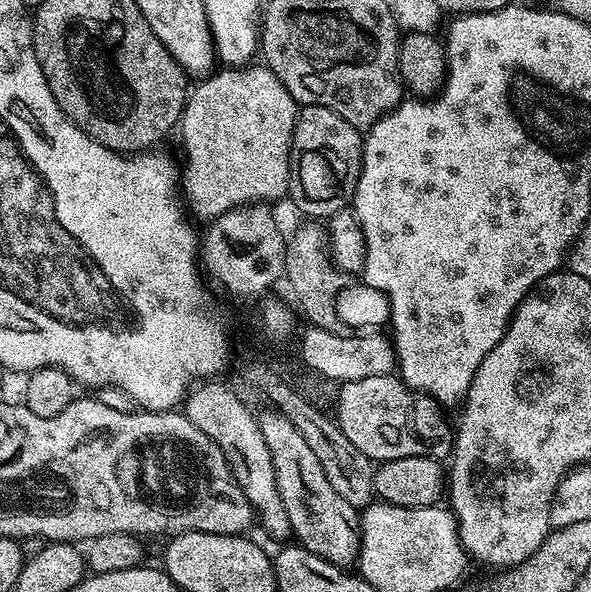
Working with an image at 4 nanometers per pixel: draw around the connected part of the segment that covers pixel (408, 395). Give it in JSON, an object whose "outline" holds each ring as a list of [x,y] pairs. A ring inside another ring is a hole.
{"outline":[[[396,375],[346,380],[338,388],[341,389],[337,392],[336,424],[347,436],[351,445],[373,462],[394,460],[395,458],[411,458],[412,456],[445,458],[452,453],[455,436],[451,431],[451,424],[448,424],[441,417],[442,405],[423,392],[414,392]]]}

